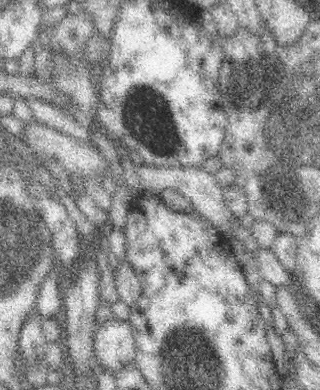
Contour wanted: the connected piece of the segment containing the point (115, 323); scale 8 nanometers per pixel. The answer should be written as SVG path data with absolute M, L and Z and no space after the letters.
M115 316L101 325L96 335L96 357L102 368L115 373L122 365L133 361L135 349L133 332L128 320Z

